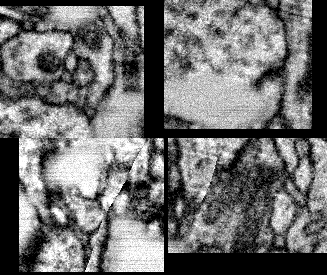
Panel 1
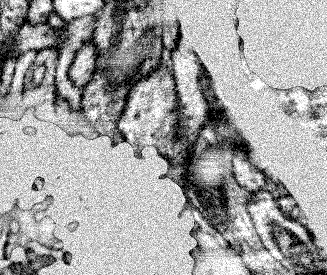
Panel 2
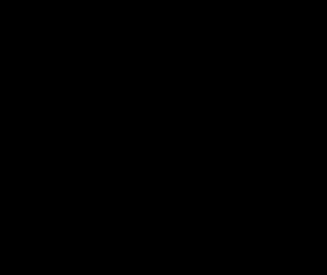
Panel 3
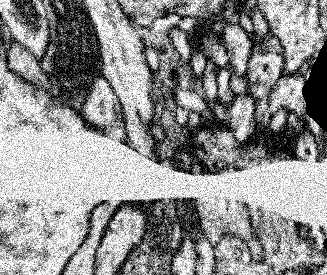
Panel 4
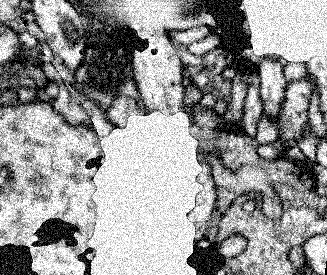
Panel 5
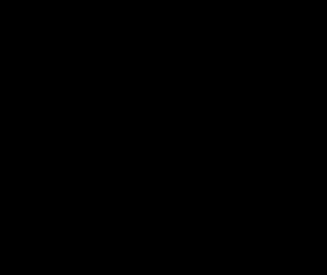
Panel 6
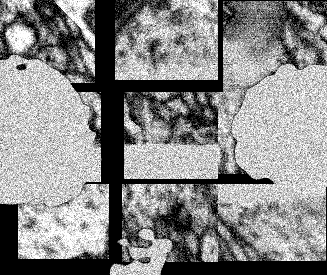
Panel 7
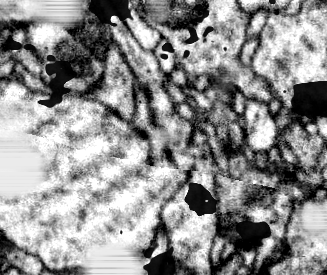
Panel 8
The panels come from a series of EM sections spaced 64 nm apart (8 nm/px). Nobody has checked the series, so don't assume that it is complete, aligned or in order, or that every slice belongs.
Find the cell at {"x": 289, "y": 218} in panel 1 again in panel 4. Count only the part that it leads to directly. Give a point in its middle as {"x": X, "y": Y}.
{"x": 183, "y": 267}

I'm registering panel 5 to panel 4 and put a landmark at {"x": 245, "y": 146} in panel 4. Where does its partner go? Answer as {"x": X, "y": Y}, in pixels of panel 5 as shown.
{"x": 266, "y": 150}

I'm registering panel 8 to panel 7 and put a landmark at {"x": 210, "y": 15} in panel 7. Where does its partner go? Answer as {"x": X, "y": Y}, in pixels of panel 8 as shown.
{"x": 17, "y": 124}

